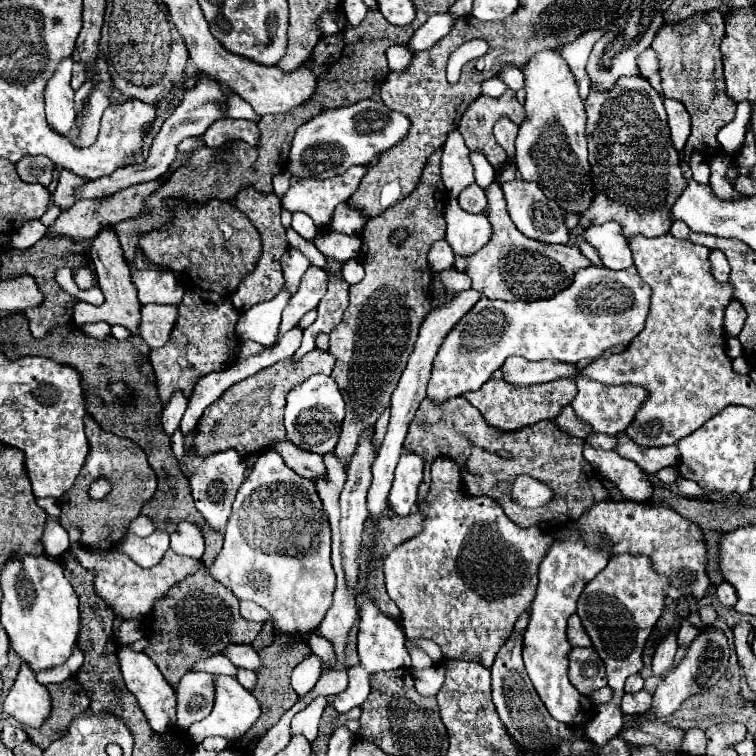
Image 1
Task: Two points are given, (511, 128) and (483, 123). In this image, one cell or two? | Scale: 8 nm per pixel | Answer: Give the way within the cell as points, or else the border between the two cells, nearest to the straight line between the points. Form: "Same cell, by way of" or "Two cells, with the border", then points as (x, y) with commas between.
Two cells, with the border (511, 161), (505, 149), (497, 143), (493, 127), (501, 117), (508, 117), (519, 126)

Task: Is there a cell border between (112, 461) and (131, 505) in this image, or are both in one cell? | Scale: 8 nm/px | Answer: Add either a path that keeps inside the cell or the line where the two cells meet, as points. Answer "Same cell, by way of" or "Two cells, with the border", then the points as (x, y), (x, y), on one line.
Same cell, by way of (125, 483)

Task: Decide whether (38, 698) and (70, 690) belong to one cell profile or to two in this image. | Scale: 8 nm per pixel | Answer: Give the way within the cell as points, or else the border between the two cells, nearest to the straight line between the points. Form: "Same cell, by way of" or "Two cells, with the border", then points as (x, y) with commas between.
Two cells, with the border (22, 726), (40, 727), (43, 721), (50, 717), (51, 698), (45, 686)

